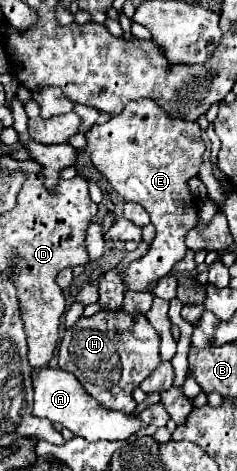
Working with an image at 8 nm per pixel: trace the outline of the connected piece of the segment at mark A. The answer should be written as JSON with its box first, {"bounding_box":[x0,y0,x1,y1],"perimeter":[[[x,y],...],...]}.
{"bounding_box":[33,368,139,442],"perimeter":[[[33,368],[33,392],[35,392],[35,406],[33,416],[37,418],[49,418],[51,422],[59,422],[67,430],[71,430],[77,436],[87,438],[89,442],[97,440],[125,440],[131,434],[139,430],[139,420],[135,416],[125,416],[117,410],[107,410],[97,400],[93,400],[85,388],[79,384],[79,380],[61,368]]]}

